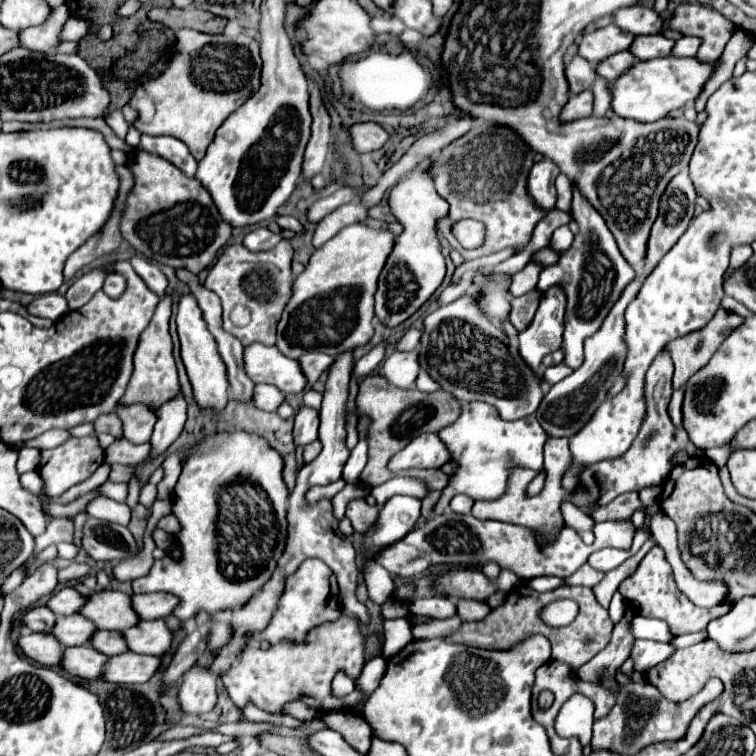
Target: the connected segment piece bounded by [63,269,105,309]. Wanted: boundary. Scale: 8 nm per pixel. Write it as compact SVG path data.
M93 269L87 275L83 275L81 279L77 279L67 289L67 293L63 295L67 299L67 303L69 303L69 309L83 307L89 301L89 297L93 297L93 293L101 289L103 279L105 279L105 271L103 269Z

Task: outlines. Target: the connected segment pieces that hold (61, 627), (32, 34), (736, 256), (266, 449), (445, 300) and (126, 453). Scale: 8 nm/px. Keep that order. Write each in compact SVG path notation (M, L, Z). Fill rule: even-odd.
M71 615L71 617L59 617L59 621L55 621L55 629L51 629L51 635L57 641L63 641L63 645L73 647L89 643L93 631L95 625L89 619L81 615Z
M59 5L59 13L53 13L53 9L51 9L51 17L47 17L47 21L43 25L23 29L23 47L31 49L31 51L39 51L39 53L52 52L61 43L59 31L61 31L63 23L67 21L67 19L63 19L63 15L69 19L67 7Z
M737 245L735 249L731 249L731 265L729 265L729 269L727 269L727 275L729 275L731 271L735 271L737 267L741 267L751 255L753 255L753 249L751 249L749 245Z
M223 431L223 433L207 435L199 443L183 447L183 453L185 453L185 459L181 461L183 473L181 473L175 485L175 499L173 499L173 507L171 507L171 513L177 517L177 521L181 525L181 531L173 535L175 543L181 549L181 559L163 557L161 561L155 561L155 565L149 571L147 577L141 577L141 579L133 581L133 591L137 591L137 593L165 591L165 593L171 593L171 595L179 597L179 605L173 609L171 615L177 617L181 623L185 623L187 619L195 617L199 611L207 611L209 615L215 615L215 613L223 613L223 611L233 611L237 605L247 605L247 601L265 585L265 581L271 579L271 573L275 571L275 565L277 565L279 557L283 555L285 541L287 541L287 501L289 501L289 489L287 489L287 485L283 481L283 457L263 437L259 437L259 435L255 435L251 431ZM235 485L241 485L245 489L245 493L251 493L251 503L249 503L249 497L247 497L247 503L237 497Z
M461 279L458 283L449 285L439 296L439 305L443 306L449 304L465 295L466 291L469 289L469 287L471 287L472 284L472 280Z
M121 437L121 439L115 439L105 449L105 461L107 463L121 463L121 465L137 465L147 457L147 453L151 453L151 443L133 445Z

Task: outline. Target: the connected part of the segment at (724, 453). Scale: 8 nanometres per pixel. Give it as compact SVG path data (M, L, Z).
M723 447L723 449L707 449L705 455L717 465L717 467L723 467L727 457L729 457L729 447Z

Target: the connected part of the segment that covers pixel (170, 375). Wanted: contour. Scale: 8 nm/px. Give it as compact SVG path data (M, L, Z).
M165 295L162 299L161 303L157 305L157 311L155 311L151 323L141 333L139 347L135 351L135 371L133 371L133 377L129 381L129 387L127 387L121 403L143 401L151 409L157 409L181 391L179 381L177 381L177 367L173 361L173 353L171 353L173 345L171 345L169 321L172 314L172 300L169 300L171 299L169 295Z

